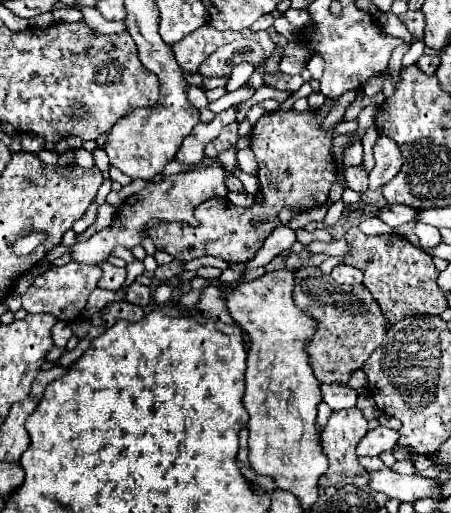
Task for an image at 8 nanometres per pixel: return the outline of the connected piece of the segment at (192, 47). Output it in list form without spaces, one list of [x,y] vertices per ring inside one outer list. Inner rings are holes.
[[[205,24],[205,26],[201,26],[201,30],[195,30],[195,34],[189,34],[181,42],[175,44],[175,50],[177,50],[177,56],[179,56],[177,60],[189,72],[197,72],[199,64],[207,56],[211,56],[219,46],[229,44],[229,42],[239,40],[239,38],[259,40],[263,50],[269,52],[269,54],[275,48],[275,44],[273,44],[273,40],[269,38],[267,32],[251,32],[251,30],[245,30],[245,32],[219,32],[213,26]]]

